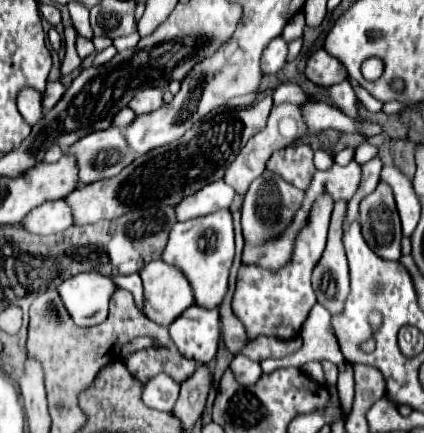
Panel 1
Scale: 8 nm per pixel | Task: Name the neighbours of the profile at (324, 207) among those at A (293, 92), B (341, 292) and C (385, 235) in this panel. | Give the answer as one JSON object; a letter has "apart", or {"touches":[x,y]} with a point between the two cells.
{"A":"apart","B":{"touches":[321,254]},"C":"apart"}

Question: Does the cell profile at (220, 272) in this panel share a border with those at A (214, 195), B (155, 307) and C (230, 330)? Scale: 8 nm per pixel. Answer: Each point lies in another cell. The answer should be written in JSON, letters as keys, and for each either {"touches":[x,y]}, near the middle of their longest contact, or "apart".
{"A":{"touches":[202,215]},"B":{"touches":[184,274]},"C":{"touches":[227,282]}}

